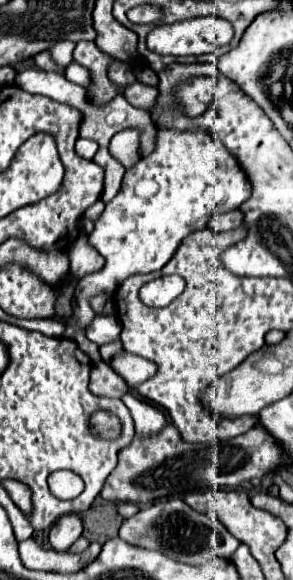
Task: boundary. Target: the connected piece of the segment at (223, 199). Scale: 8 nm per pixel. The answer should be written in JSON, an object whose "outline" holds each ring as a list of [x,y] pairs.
{"outline":[[[158,126],[152,154],[142,156],[126,170],[120,192],[106,204],[94,222],[94,230],[88,234],[88,244],[104,256],[106,264],[100,272],[78,282],[74,294],[78,324],[86,328],[96,316],[88,304],[90,296],[98,292],[114,294],[128,276],[160,270],[188,234],[208,228],[210,220],[218,214],[238,210],[250,198],[250,190],[250,180],[238,158],[206,130]]]}

